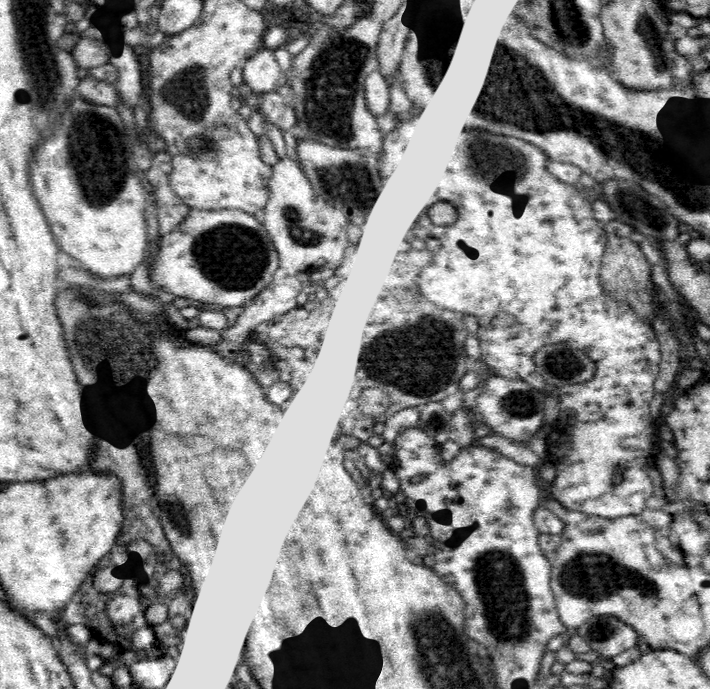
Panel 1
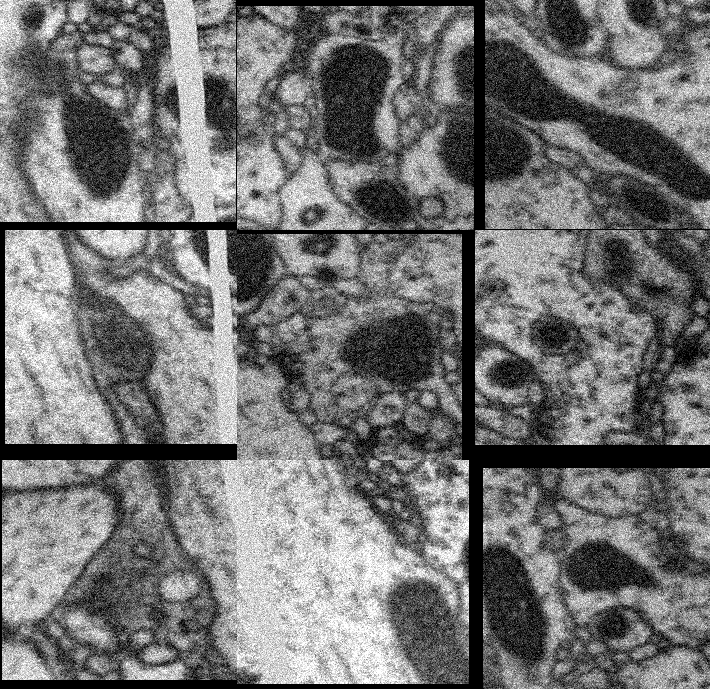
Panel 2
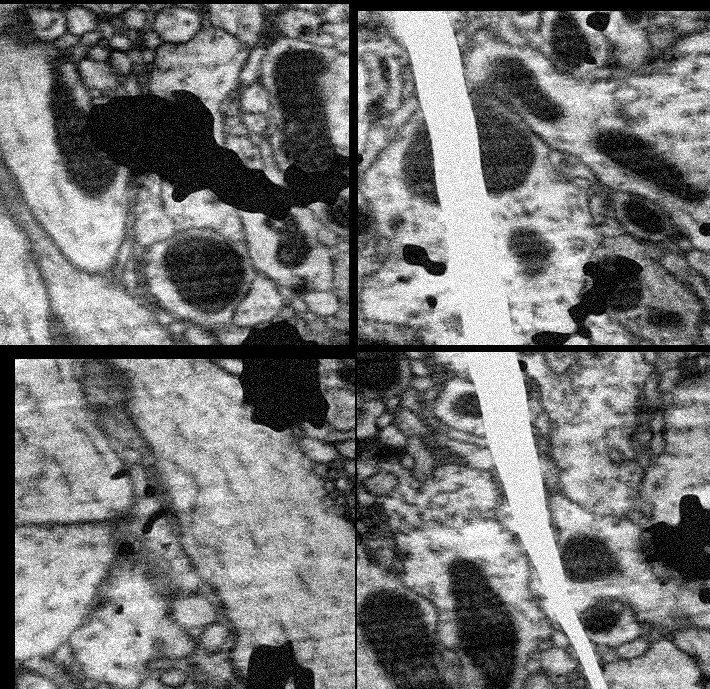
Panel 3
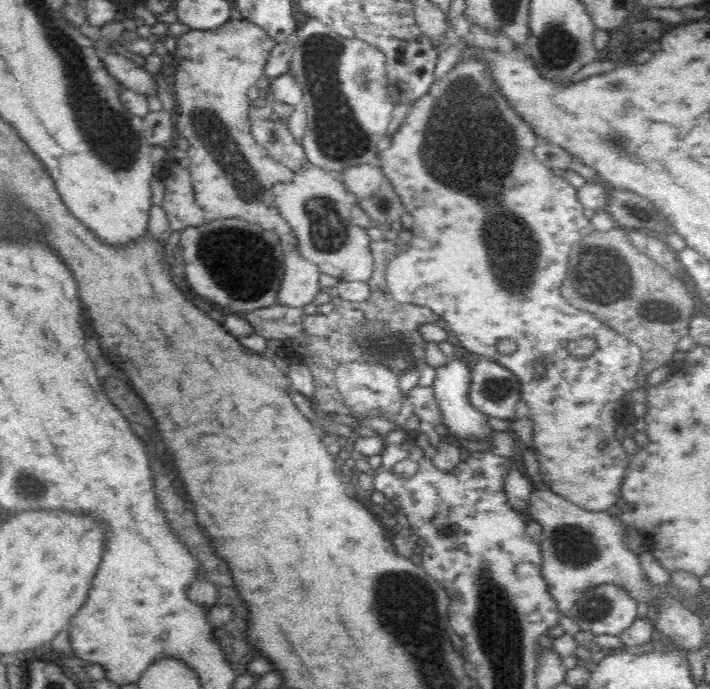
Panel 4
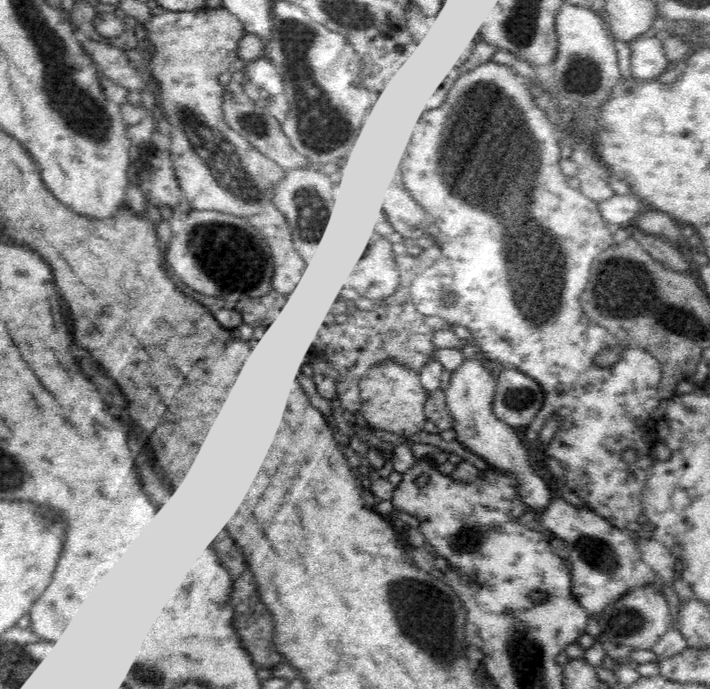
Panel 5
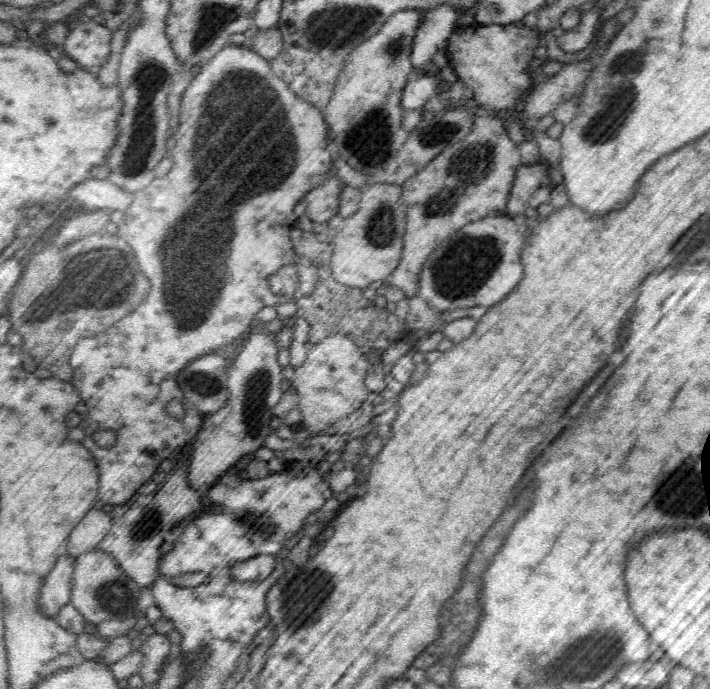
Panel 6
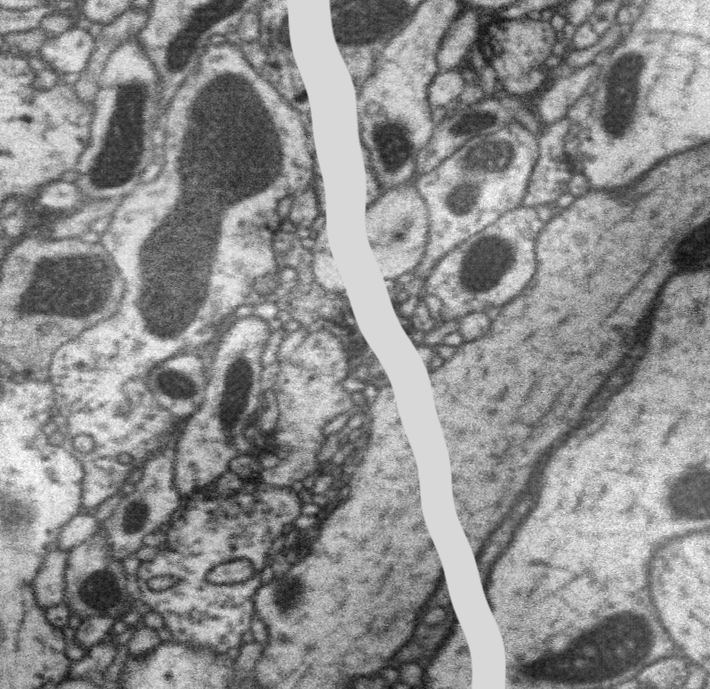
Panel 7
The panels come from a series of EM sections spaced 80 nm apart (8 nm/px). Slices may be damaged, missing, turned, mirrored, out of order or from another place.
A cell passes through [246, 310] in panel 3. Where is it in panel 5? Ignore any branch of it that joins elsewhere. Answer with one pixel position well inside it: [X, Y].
[218, 170]

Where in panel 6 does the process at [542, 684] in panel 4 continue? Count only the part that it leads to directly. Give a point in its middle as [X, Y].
[155, 648]

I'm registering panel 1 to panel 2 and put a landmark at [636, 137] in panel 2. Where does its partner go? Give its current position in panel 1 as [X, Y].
[643, 148]

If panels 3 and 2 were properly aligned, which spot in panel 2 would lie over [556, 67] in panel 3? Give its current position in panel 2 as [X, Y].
[555, 59]

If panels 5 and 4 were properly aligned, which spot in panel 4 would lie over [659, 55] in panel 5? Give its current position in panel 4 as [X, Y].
[631, 38]

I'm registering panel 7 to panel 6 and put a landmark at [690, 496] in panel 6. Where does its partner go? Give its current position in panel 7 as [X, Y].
[707, 492]

